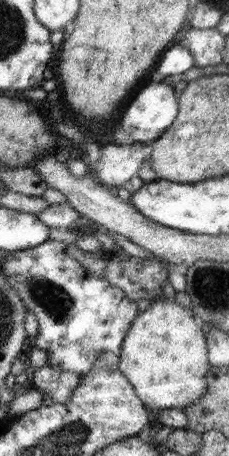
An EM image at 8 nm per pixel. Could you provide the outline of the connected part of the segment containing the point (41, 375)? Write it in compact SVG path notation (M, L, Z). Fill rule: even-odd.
M46 364L32 371L31 386L44 390L52 396L54 403L65 403L70 400L71 392L78 386L80 377L78 373Z

